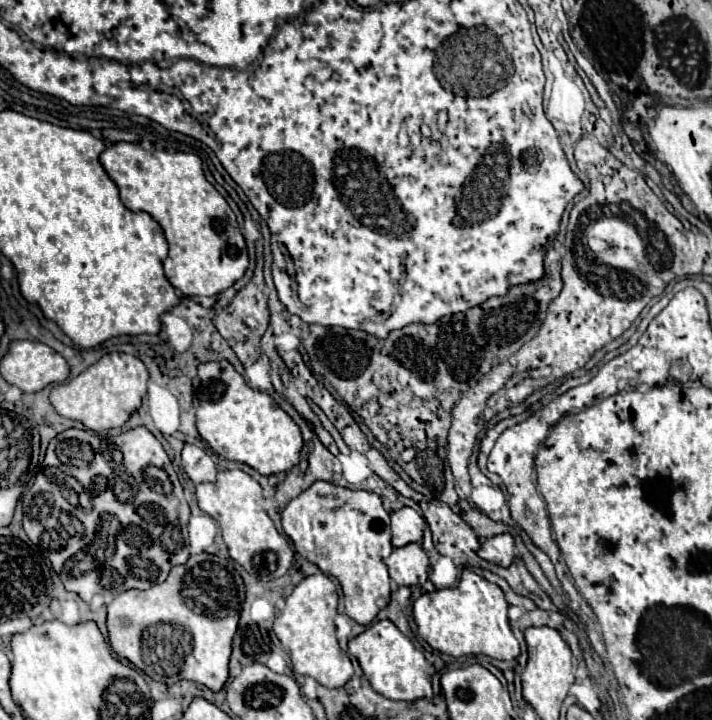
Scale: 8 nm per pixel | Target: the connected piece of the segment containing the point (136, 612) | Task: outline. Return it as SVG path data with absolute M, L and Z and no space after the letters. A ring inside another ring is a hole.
M210 553L192 555L184 565L174 567L164 583L158 583L148 591L124 591L108 605L110 645L120 657L126 657L154 681L176 685L178 681L188 679L202 683L212 691L220 691L228 679L228 659L238 627L240 587L244 587L242 579L228 559Z

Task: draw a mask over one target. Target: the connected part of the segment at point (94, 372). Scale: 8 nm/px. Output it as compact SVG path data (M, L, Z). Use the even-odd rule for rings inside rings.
M106 353L100 361L90 365L78 377L56 385L50 393L50 401L58 415L80 421L86 429L100 433L108 429L122 427L132 413L136 413L142 405L148 385L148 369L140 359L128 353Z

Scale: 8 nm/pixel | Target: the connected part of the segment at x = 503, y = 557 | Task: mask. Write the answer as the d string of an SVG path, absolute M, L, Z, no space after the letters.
M502 533L502 535L496 535L494 539L482 541L482 547L478 549L478 557L486 559L490 563L496 563L500 567L508 567L516 557L512 535Z

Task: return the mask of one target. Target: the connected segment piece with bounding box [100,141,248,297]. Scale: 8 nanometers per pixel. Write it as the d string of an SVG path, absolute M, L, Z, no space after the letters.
M120 141L106 147L100 163L118 185L122 203L132 211L146 211L164 229L170 245L164 273L183 297L218 295L244 275L248 251L236 215L206 181L200 157L170 149L147 151L136 143Z

